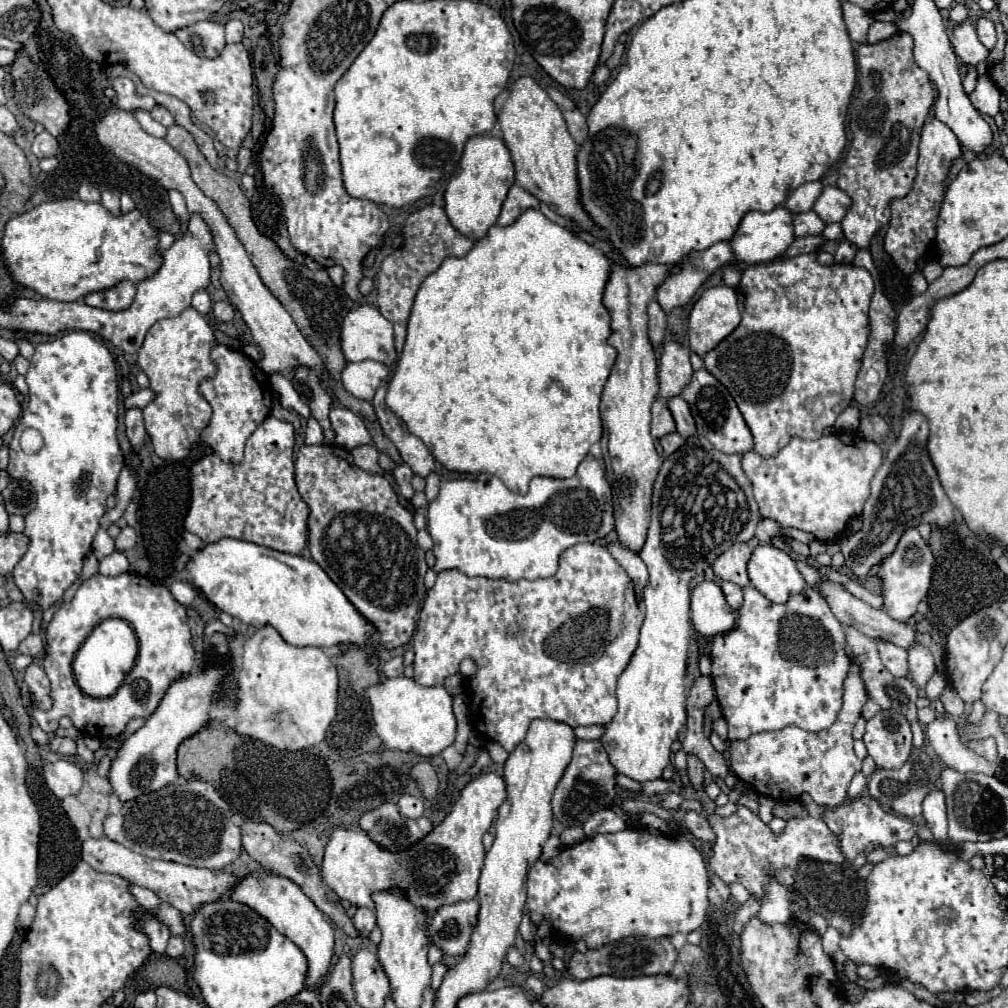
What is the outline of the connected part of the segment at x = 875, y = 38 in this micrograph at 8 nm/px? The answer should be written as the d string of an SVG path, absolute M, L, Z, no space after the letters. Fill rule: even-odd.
M875 22L875 24L871 24L871 28L869 28L867 40L869 40L869 44L877 44L877 42L881 42L881 40L891 38L895 32L897 32L897 26L895 26L895 24L891 24L891 22Z

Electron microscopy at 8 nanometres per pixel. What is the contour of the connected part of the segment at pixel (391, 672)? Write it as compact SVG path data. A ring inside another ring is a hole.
M395 656L395 658L391 658L391 660L387 660L385 664L383 664L383 670L381 670L387 678L397 678L397 676L401 676L403 674L403 658L401 656Z

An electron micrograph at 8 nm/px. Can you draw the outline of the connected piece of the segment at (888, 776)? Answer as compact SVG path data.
M913 750L909 760L897 768L897 770L881 770L877 768L871 776L869 776L869 794L881 802L883 808L889 808L905 818L915 818L921 814L921 802L923 798L933 792L937 788L939 776L933 768L933 760L929 758L929 754L925 750Z

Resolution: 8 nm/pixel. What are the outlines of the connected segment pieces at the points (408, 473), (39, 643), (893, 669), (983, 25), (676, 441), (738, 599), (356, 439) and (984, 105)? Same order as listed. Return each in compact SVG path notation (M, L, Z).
M401 464L393 470L393 476L395 476L395 482L399 486L399 492L403 498L413 498L415 490L411 488L411 478L413 478L413 470L407 466L407 464Z
M31 634L27 636L21 646L19 646L19 652L21 654L29 654L29 656L39 656L43 652L43 636L41 634Z
M883 640L877 642L877 648L879 648L879 656L881 656L885 668L895 678L903 678L903 676L909 674L909 668L907 668L907 650L901 650L899 646L895 646L891 642L883 642Z
M979 18L975 22L975 28L977 28L977 34L979 34L979 40L985 48L993 50L995 44L997 44L997 36L995 36L995 24L989 20L989 18Z
M673 432L673 434L667 434L665 438L661 438L659 444L661 444L663 452L669 456L669 454L673 454L673 452L683 444L683 438L681 438L677 432Z
M721 582L721 590L723 590L725 598L727 598L727 604L733 610L737 610L743 604L743 594L741 594L741 588L737 584L733 584L733 582Z
M335 406L329 412L329 420L331 420L331 428L335 432L335 442L339 446L345 448L355 448L355 446L363 446L371 442L371 436L363 424L363 420L353 414L349 408L343 406Z
M979 76L977 88L971 92L971 102L981 114L995 116L999 112L999 96L999 88L987 76Z

